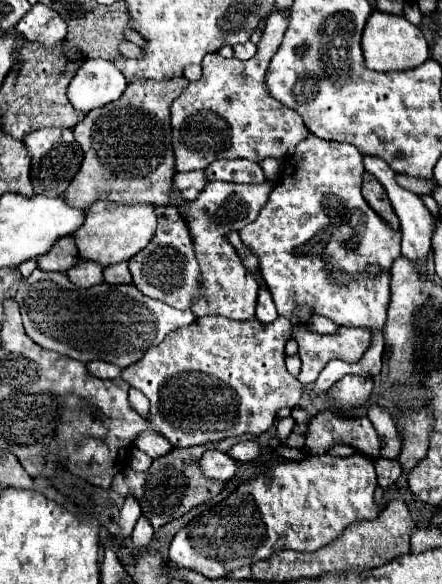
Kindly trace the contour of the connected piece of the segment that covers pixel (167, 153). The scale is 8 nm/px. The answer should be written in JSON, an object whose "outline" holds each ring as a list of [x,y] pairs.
{"outline":[[[169,78],[169,80],[137,80],[127,86],[123,96],[103,108],[95,108],[81,120],[75,128],[75,140],[85,152],[81,170],[75,180],[71,180],[65,196],[75,204],[75,208],[89,208],[97,200],[115,200],[115,202],[151,202],[159,206],[175,206],[187,204],[181,198],[181,192],[173,184],[175,170],[175,154],[171,146],[171,126],[169,126],[169,106],[189,84],[187,78]]]}

